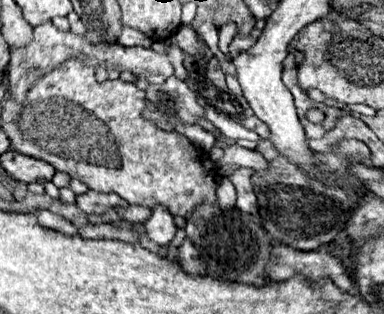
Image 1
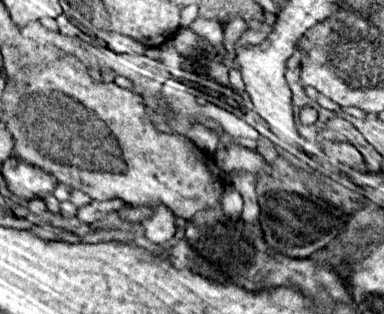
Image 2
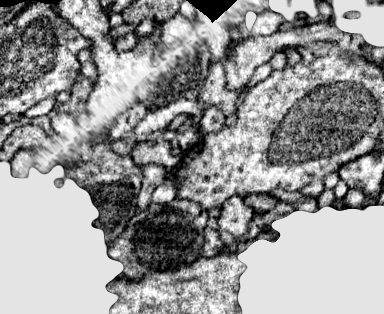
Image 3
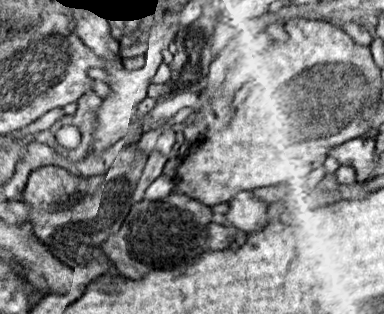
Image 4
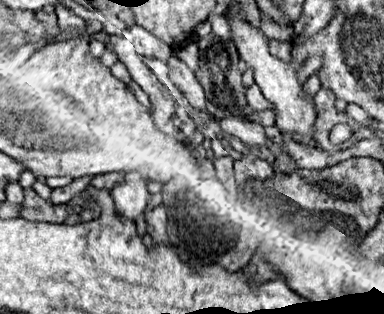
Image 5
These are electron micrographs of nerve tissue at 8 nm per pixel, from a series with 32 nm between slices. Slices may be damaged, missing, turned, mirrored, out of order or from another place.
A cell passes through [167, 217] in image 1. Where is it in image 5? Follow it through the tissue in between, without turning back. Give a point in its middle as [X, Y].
[128, 194]

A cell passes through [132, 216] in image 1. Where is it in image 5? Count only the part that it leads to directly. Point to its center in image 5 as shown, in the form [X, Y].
[107, 180]

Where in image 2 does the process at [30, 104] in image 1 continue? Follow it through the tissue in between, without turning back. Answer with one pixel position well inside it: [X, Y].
[91, 131]

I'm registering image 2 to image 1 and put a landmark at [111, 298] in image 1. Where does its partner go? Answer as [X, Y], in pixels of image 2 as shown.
[105, 296]

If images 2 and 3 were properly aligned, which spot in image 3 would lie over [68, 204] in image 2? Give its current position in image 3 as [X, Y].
[323, 194]

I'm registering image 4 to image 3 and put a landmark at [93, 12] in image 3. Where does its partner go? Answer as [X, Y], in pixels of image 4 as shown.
[104, 35]

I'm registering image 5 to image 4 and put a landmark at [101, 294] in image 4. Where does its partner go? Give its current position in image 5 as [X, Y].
[268, 285]

